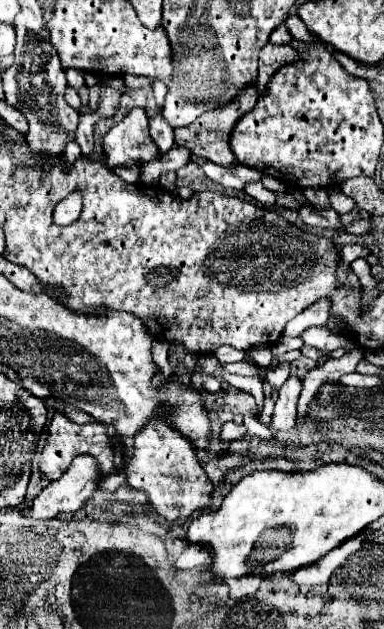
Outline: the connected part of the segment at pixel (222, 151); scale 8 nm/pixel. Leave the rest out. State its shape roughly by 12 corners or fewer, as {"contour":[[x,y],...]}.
{"contour":[[258,83],[176,129],[176,143],[198,159],[236,163],[230,127],[254,107]]}

